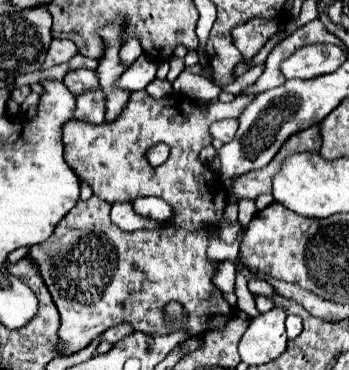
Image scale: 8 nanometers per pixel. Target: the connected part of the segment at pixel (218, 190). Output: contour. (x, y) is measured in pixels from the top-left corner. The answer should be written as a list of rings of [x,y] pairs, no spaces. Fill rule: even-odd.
[[[142,90],[142,92],[132,92],[132,96],[130,96],[130,102],[128,102],[128,106],[126,106],[126,110],[120,114],[120,118],[118,120],[114,120],[114,122],[110,122],[110,124],[100,124],[100,126],[94,126],[94,124],[88,124],[88,122],[74,122],[74,120],[70,120],[68,124],[64,124],[64,128],[62,128],[62,140],[64,140],[64,160],[66,160],[66,164],[80,176],[80,180],[84,180],[84,182],[88,182],[90,184],[90,188],[94,190],[94,196],[98,196],[98,198],[102,198],[102,200],[98,200],[98,198],[90,198],[88,202],[78,202],[62,220],[60,220],[60,224],[58,224],[58,228],[54,230],[54,236],[50,236],[50,240],[46,240],[46,244],[36,244],[34,248],[30,248],[28,250],[28,258],[30,260],[34,260],[36,262],[36,268],[38,268],[38,272],[40,272],[40,276],[42,276],[42,280],[44,280],[44,284],[46,284],[46,288],[48,288],[48,292],[52,294],[52,300],[54,300],[54,304],[56,304],[56,308],[58,308],[58,312],[60,312],[60,320],[62,320],[62,324],[60,324],[60,350],[62,350],[62,354],[74,354],[74,352],[78,352],[78,350],[82,350],[82,348],[86,348],[98,334],[102,334],[102,332],[106,332],[106,328],[112,328],[114,324],[124,324],[124,322],[128,322],[134,330],[140,330],[140,332],[146,332],[146,334],[152,334],[152,336],[164,336],[164,334],[170,334],[170,332],[174,332],[174,330],[180,330],[180,328],[186,328],[188,330],[188,334],[190,336],[202,336],[204,332],[208,332],[208,330],[212,330],[212,328],[222,328],[226,322],[228,322],[228,318],[234,314],[234,310],[232,310],[232,306],[222,298],[222,292],[212,284],[212,272],[214,272],[214,264],[212,262],[208,262],[208,258],[206,258],[206,246],[208,246],[208,238],[204,236],[204,230],[202,230],[202,226],[204,224],[208,224],[208,226],[214,226],[214,228],[218,228],[218,234],[220,236],[226,236],[226,244],[232,244],[234,240],[236,240],[236,234],[240,232],[240,224],[228,224],[226,220],[224,220],[224,206],[226,206],[226,188],[222,186],[222,182],[218,182],[216,180],[216,174],[208,168],[208,166],[204,166],[200,160],[198,160],[198,154],[200,154],[200,150],[202,148],[206,148],[206,146],[210,146],[210,142],[212,142],[212,138],[210,138],[210,132],[208,132],[208,126],[212,124],[212,122],[216,122],[216,120],[222,120],[222,118],[238,118],[240,116],[240,112],[250,104],[250,100],[254,100],[254,96],[236,96],[230,104],[224,104],[224,102],[212,102],[210,104],[210,108],[208,110],[200,110],[196,104],[192,104],[192,100],[190,98],[186,98],[186,96],[180,96],[180,94],[172,94],[172,96],[166,96],[166,98],[160,98],[160,100],[156,100],[156,98],[152,98],[146,90]],[[158,142],[166,142],[168,146],[170,146],[170,158],[166,160],[166,164],[162,164],[162,166],[158,166],[158,168],[152,168],[150,164],[148,164],[148,160],[144,158],[144,154],[146,154],[146,150],[148,148],[152,148],[154,144],[158,144]],[[140,196],[158,196],[158,198],[162,198],[162,200],[166,200],[172,208],[174,208],[174,212],[176,212],[176,216],[174,216],[174,220],[166,226],[166,228],[156,228],[156,230],[140,230],[140,232],[122,232],[118,226],[114,226],[112,224],[112,220],[110,220],[110,204],[114,204],[114,202],[132,202],[134,198],[140,198]],[[168,302],[178,302],[178,304],[182,304],[182,308],[184,308],[184,316],[182,316],[182,320],[174,320],[174,322],[170,322],[170,320],[166,320],[166,316],[164,316],[164,308],[166,308],[166,304]]]

